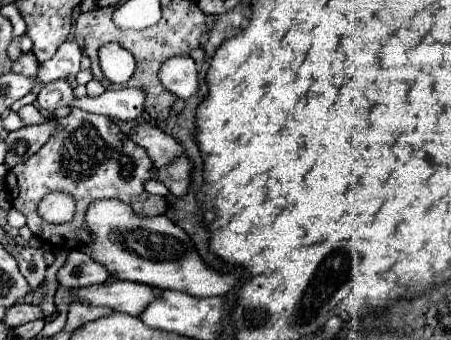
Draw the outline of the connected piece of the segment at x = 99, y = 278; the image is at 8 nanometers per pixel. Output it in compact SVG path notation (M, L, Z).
M71 250L69 256L67 256L67 262L57 272L57 282L65 288L101 284L107 278L109 278L107 270L101 264L93 262L81 250Z

